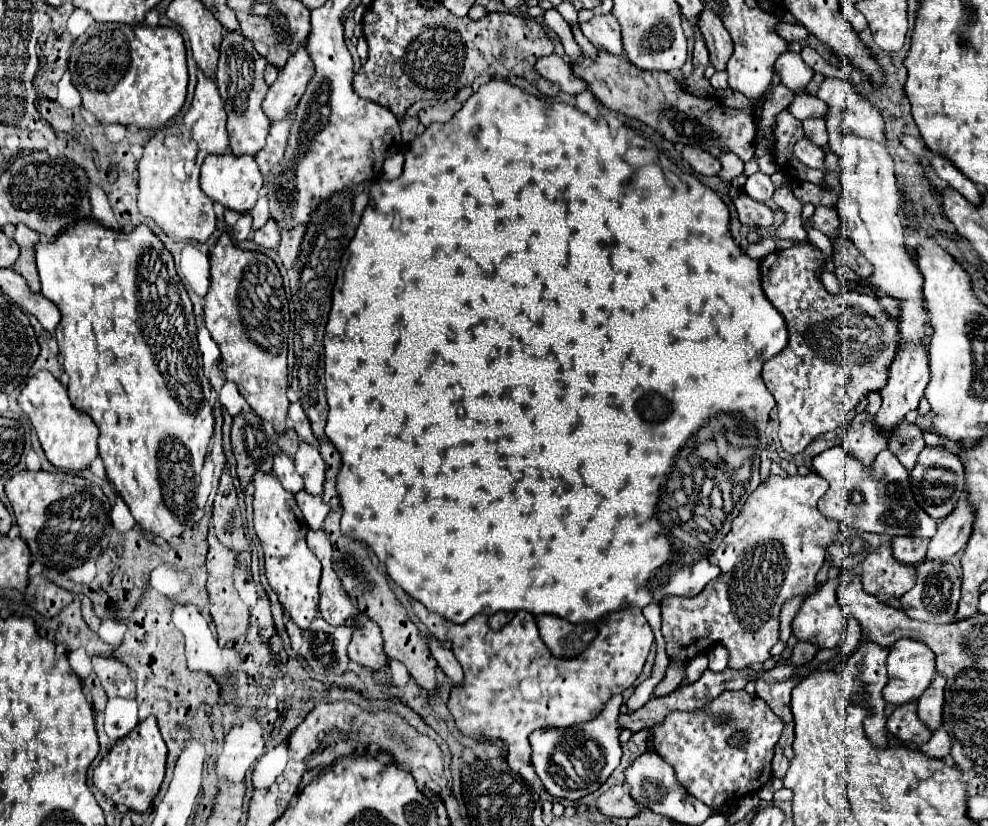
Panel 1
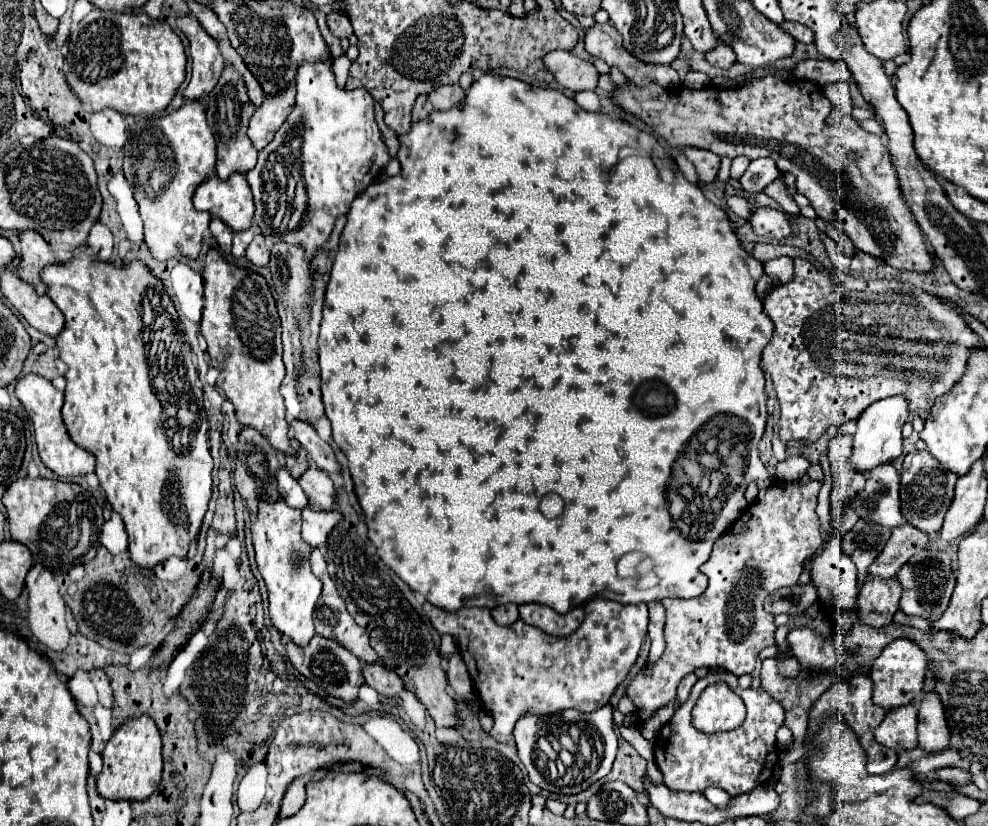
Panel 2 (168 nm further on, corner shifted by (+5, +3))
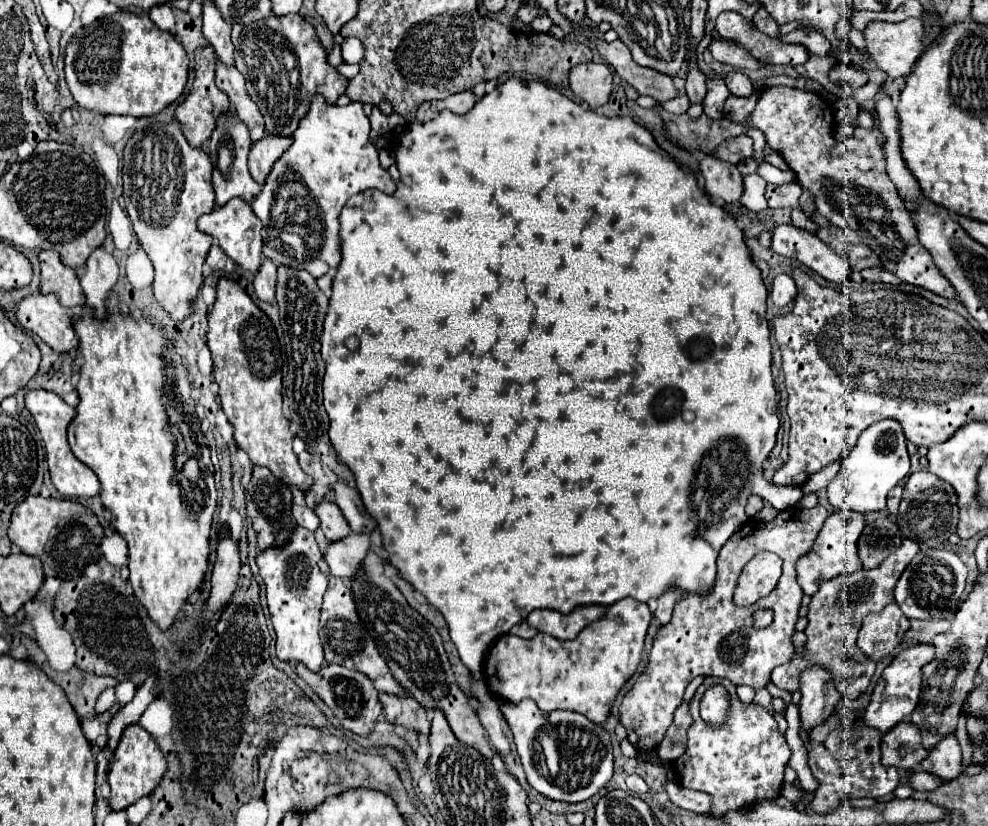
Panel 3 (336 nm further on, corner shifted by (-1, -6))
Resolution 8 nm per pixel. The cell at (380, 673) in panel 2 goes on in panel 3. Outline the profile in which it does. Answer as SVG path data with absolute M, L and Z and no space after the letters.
M380 692L380 702L382 702L384 716L388 722L394 722L394 724L406 726L410 730L428 734L428 730L430 730L428 714L412 696L404 698L404 696Z

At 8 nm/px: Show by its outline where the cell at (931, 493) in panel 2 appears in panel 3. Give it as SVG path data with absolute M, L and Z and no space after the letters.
M928 470L912 472L910 478L906 480L904 494L900 500L898 526L906 538L916 540L920 546L940 548L956 532L958 510L960 510L958 508L958 496L948 482L944 482L942 478L934 476Z

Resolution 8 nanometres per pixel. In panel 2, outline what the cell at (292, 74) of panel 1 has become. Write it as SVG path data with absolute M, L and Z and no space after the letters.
M292 83L276 97L266 97L266 101L254 111L248 127L248 137L252 139L254 149L260 151L274 139L274 133L282 127L288 113L292 111L294 95L296 95L296 89Z

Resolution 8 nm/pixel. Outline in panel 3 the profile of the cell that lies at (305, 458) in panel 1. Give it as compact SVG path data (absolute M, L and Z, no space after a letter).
M320 500L314 508L316 516L320 518L320 528L324 532L324 536L328 540L338 540L338 538L344 538L348 532L350 532L350 526L346 522L346 518L342 516L342 510L338 508L336 502L330 502L330 500Z

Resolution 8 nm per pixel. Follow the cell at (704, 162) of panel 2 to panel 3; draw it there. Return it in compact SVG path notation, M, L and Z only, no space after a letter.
M704 156L700 162L700 174L704 176L704 188L708 194L718 196L724 202L736 202L742 196L742 174L734 164Z

